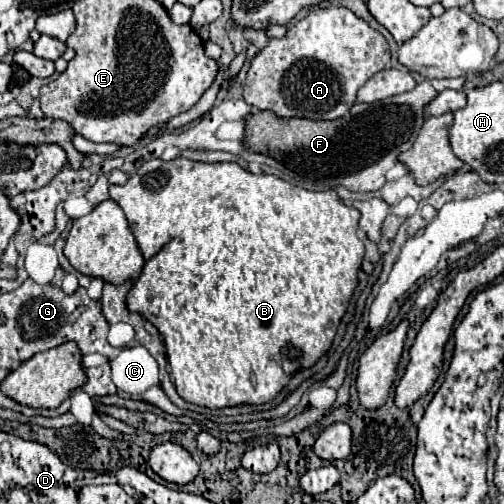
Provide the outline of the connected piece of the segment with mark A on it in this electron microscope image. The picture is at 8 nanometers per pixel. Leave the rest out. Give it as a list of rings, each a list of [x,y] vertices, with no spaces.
[[[316,8],[304,20],[296,22],[286,38],[272,38],[270,44],[256,54],[246,76],[244,100],[260,110],[272,110],[280,118],[298,116],[310,120],[336,120],[354,106],[358,88],[386,68],[390,68],[390,46],[382,34],[348,8]]]

